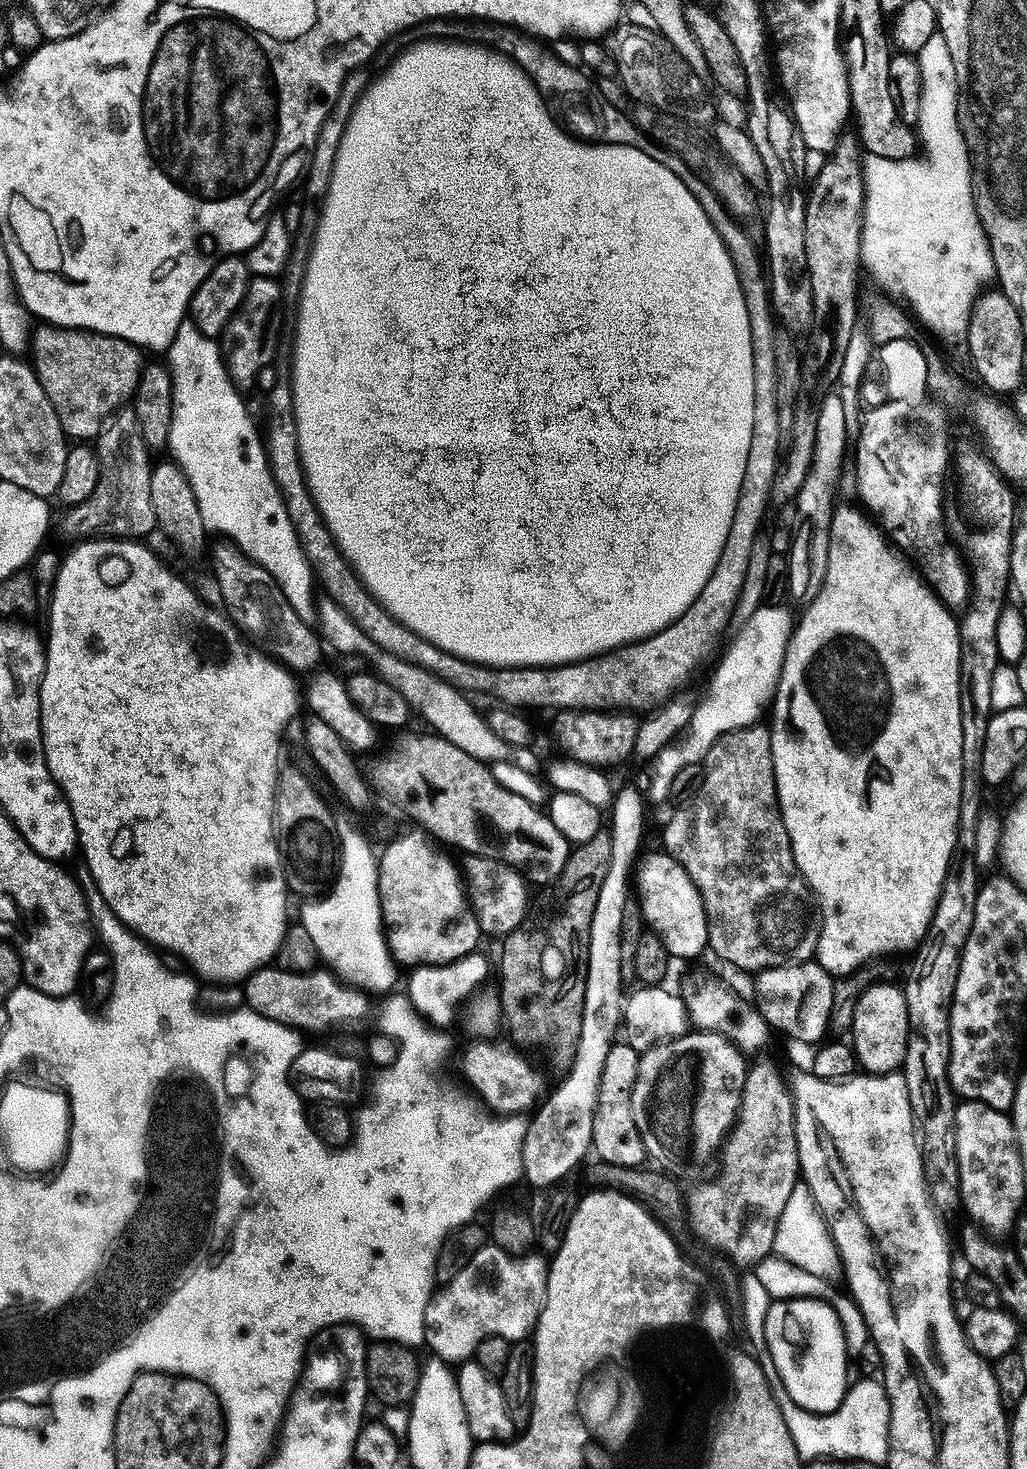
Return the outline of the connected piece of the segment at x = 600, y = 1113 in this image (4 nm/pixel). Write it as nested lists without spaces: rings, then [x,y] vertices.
[[[617,1042],[610,1046],[606,1063],[602,1066],[602,1078],[598,1082],[598,1100],[593,1114],[593,1136],[591,1151],[600,1155],[603,1163],[614,1166],[638,1168],[645,1163],[646,1153],[638,1126],[634,1122],[632,1095],[634,1082],[638,1078],[640,1053],[628,1042]]]

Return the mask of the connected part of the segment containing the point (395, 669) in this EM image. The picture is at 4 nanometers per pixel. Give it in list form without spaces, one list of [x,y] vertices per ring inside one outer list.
[[[387,654],[384,660],[379,661],[374,666],[380,678],[384,679],[388,685],[394,686],[406,698],[409,709],[415,715],[416,713],[420,714],[433,727],[431,729],[437,735],[453,742],[458,749],[487,764],[508,763],[517,765],[520,770],[526,770],[532,775],[537,775],[539,768],[541,771],[542,764],[539,764],[531,747],[512,746],[510,742],[505,742],[499,738],[490,730],[487,719],[482,714],[480,716],[467,701],[469,699],[444,680],[438,679],[419,665],[406,663],[405,660],[394,658],[390,654]]]

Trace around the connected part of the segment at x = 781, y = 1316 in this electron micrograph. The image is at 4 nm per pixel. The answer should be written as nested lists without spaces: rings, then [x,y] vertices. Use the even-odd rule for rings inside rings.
[[[773,1299],[765,1316],[764,1338],[792,1402],[819,1414],[833,1412],[844,1401],[850,1387],[850,1353],[839,1316],[827,1299]]]

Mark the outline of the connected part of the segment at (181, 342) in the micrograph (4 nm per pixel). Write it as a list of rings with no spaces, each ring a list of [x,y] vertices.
[[[185,318],[174,334],[174,342],[166,349],[166,356],[168,356],[166,357],[166,363],[172,373],[172,385],[174,386],[174,414],[170,422],[167,447],[169,449],[172,448],[172,453],[170,453],[171,459],[179,464],[180,469],[186,474],[186,478],[194,490],[194,498],[198,498],[198,514],[202,514],[202,526],[205,533],[212,534],[212,532],[217,532],[220,536],[229,536],[237,544],[233,545],[244,556],[260,566],[262,570],[266,570],[266,574],[270,576],[272,581],[276,583],[276,587],[280,589],[280,593],[284,595],[284,601],[297,612],[301,619],[305,622],[315,621],[317,619],[318,596],[312,593],[312,580],[314,584],[312,566],[308,562],[308,555],[304,553],[304,547],[300,545],[300,538],[297,536],[294,526],[288,517],[288,511],[284,505],[283,491],[278,486],[273,486],[272,480],[268,480],[268,476],[272,473],[272,467],[268,464],[268,454],[265,445],[262,443],[261,437],[260,440],[256,437],[256,428],[252,425],[252,416],[248,413],[248,408],[244,405],[243,398],[236,393],[239,392],[237,385],[233,384],[228,376],[226,356],[222,351],[221,345],[213,337],[202,334],[202,330],[198,330],[198,326],[193,324],[191,319]]]

